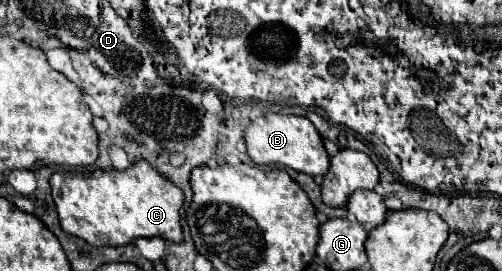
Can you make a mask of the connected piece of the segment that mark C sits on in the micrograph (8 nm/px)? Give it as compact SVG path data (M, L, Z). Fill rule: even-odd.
M143 159L125 171L97 169L87 175L71 171L53 173L49 183L63 231L93 247L119 247L133 243L137 237L161 237L175 243L183 239L179 223L179 209L185 201L183 191Z

